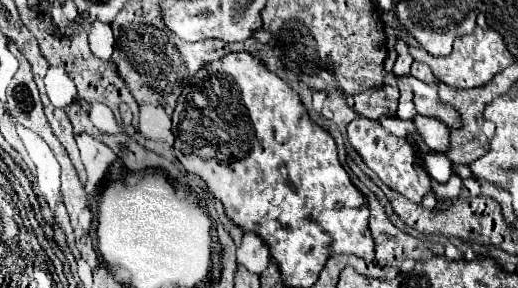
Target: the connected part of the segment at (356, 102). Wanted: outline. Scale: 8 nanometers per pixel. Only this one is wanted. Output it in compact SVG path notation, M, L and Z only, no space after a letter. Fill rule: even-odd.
M393 72L385 74L381 88L365 90L361 94L347 98L349 106L357 114L361 114L363 118L373 118L373 120L379 120L381 116L389 116L389 118L395 116L397 100L399 100L399 90L397 90L397 78Z

